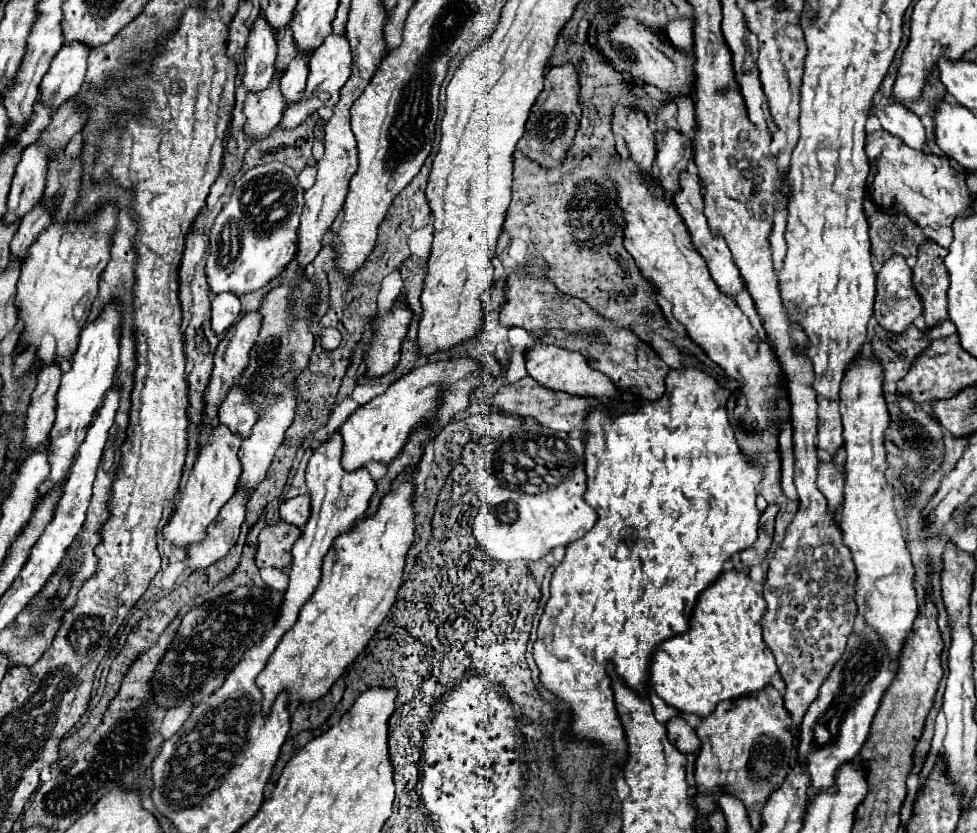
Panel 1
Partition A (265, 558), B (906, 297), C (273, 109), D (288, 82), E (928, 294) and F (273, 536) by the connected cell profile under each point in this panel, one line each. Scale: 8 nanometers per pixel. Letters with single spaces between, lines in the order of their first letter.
A F
B
C
D
E

